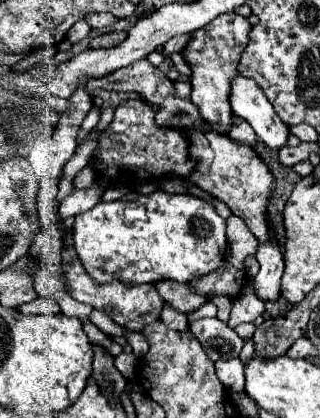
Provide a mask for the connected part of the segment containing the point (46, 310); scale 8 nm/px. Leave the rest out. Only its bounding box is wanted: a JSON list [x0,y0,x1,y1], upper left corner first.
[18,297,60,315]

